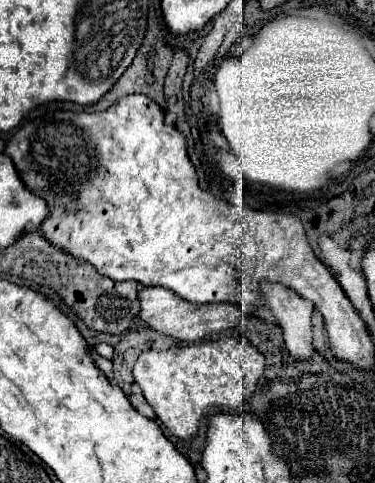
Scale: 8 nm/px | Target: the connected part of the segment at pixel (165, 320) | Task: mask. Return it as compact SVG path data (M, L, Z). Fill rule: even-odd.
M148 286L148 288L140 288L140 318L154 330L168 334L172 338L178 340L186 340L186 342L198 342L204 340L210 334L218 334L230 328L238 328L244 320L244 316L252 314L246 312L242 306L234 304L234 302L212 302L212 304L190 304L186 300L182 300L180 296L176 296L172 290L164 290L160 286Z

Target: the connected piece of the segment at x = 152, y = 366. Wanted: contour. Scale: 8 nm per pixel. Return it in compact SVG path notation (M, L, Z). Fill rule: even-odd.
M220 338L164 352L142 352L134 368L134 378L158 420L172 430L174 436L192 440L198 434L202 416L218 410L238 410L244 402L244 394L256 390L262 372L264 356L246 338Z

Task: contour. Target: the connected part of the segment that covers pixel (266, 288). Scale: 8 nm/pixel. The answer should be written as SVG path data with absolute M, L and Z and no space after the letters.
M260 282L260 294L264 296L264 304L276 316L278 324L284 330L286 348L296 360L310 358L314 352L312 344L312 310L314 304L304 300L294 290L274 282Z

